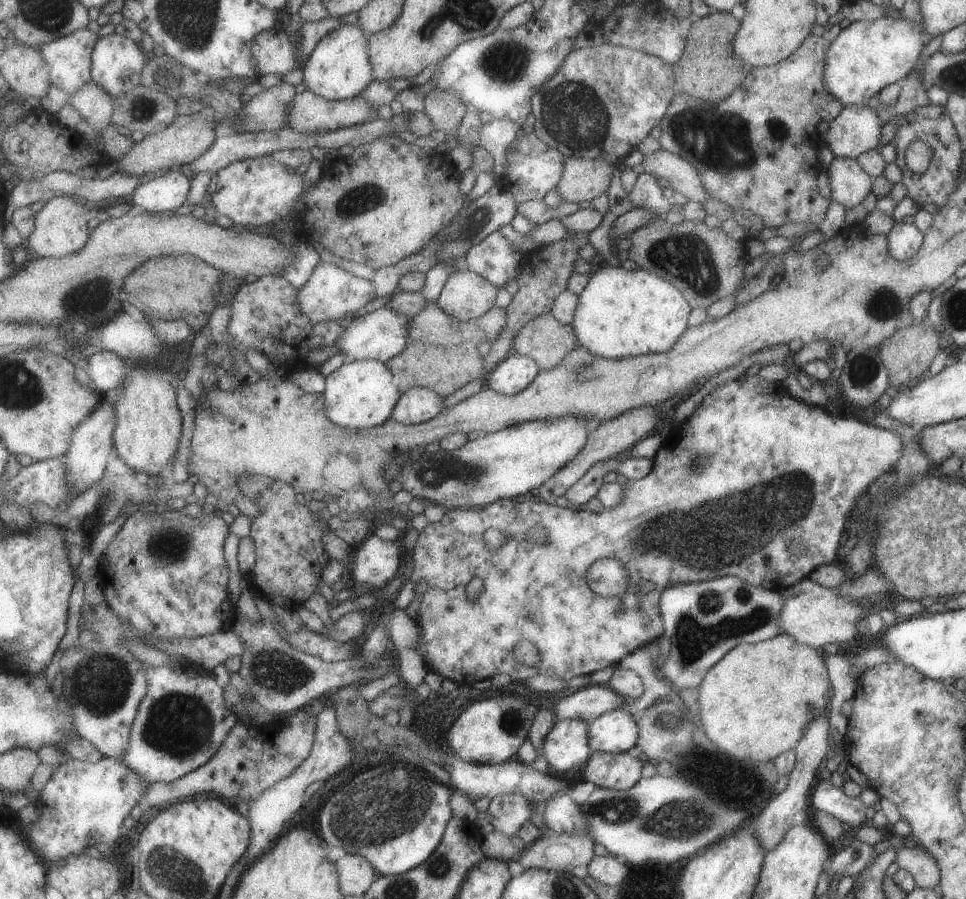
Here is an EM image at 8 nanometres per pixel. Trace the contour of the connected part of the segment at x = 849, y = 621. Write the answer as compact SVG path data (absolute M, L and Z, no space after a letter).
M802 578L794 585L783 589L782 607L778 616L780 632L791 635L799 644L806 644L814 649L824 644L835 642L843 648L853 642L859 633L855 624L863 619L866 602L857 602L840 595L837 587L827 588L810 580Z

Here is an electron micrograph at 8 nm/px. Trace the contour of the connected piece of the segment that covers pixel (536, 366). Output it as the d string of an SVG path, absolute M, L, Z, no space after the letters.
M513 352L489 374L487 386L498 393L514 395L531 386L541 371L540 364L532 356Z

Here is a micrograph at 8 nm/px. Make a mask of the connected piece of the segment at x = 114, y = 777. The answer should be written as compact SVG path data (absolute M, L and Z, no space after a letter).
M103 757L99 762L86 763L75 759L62 764L54 770L47 786L40 791L40 798L35 802L39 811L38 821L25 827L26 839L38 850L47 865L67 859L71 855L83 853L85 848L95 846L97 840L107 844L115 842L123 834L123 824L135 806L141 805L141 800L151 782L146 781L139 773L120 758Z

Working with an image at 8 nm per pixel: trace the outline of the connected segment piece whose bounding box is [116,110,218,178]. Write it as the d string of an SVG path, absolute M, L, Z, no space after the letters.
M205 110L203 113L179 115L175 122L158 132L138 137L137 144L119 161L116 162L119 171L125 171L132 175L149 175L159 171L165 173L179 167L185 167L201 155L204 155L218 139L218 131L211 114Z

